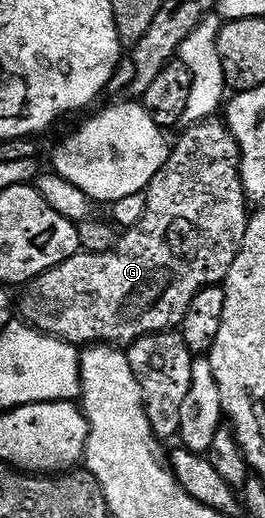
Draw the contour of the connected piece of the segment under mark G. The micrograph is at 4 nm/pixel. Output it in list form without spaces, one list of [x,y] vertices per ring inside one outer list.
[[[207,119],[189,128],[178,142],[173,142],[170,158],[145,189],[143,217],[119,236],[113,249],[107,253],[80,251],[21,290],[16,313],[25,324],[75,347],[103,343],[129,347],[141,337],[162,335],[165,329],[177,330],[197,293],[225,282],[232,263],[236,263],[248,220],[238,144],[222,119]]]

